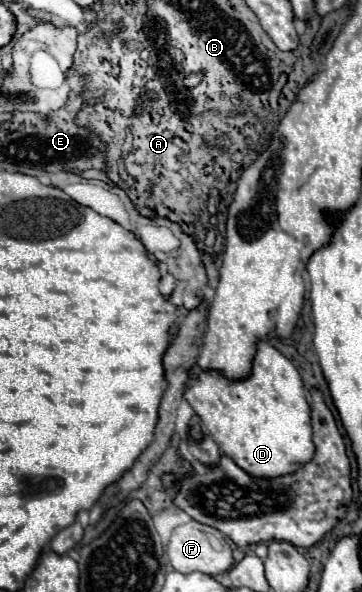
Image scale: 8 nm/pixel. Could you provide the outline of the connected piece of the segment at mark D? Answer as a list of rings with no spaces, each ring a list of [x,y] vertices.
[[[269,341],[257,343],[251,373],[245,379],[227,379],[221,371],[203,371],[195,375],[195,383],[185,389],[185,399],[201,419],[203,431],[221,447],[221,453],[231,457],[241,469],[255,477],[279,477],[297,471],[313,457],[315,445],[311,441],[311,409],[305,399],[301,375],[295,365],[283,357]]]

